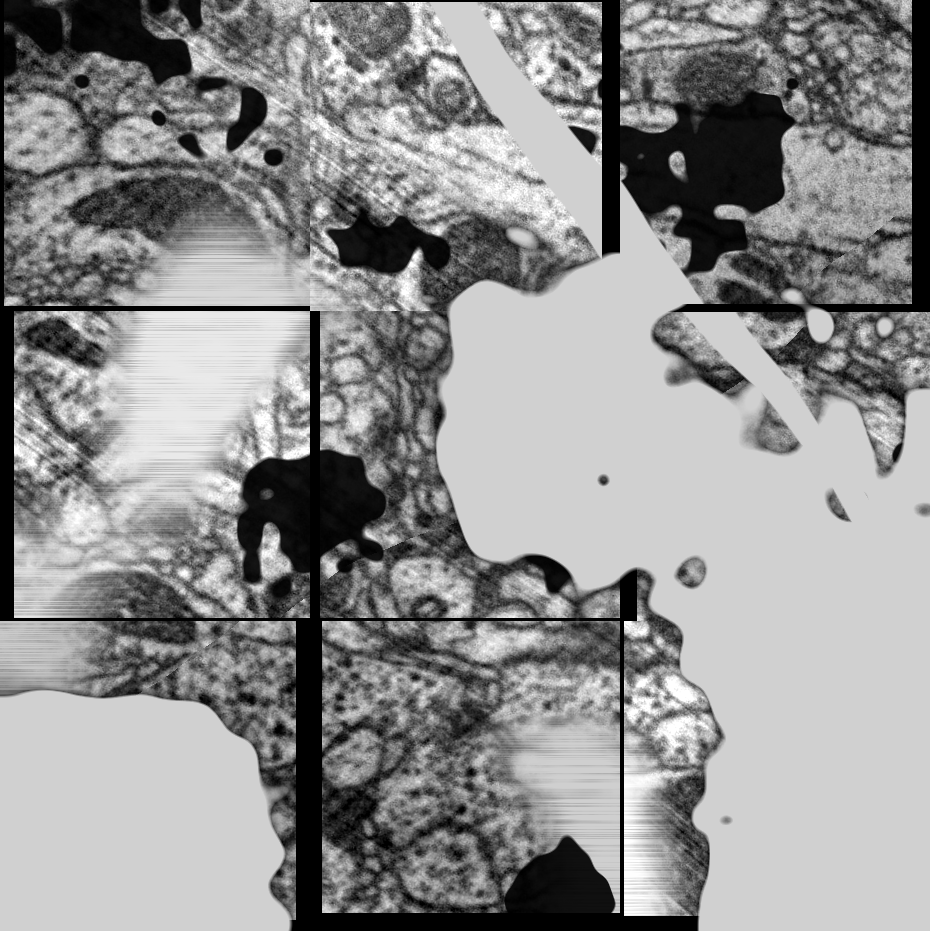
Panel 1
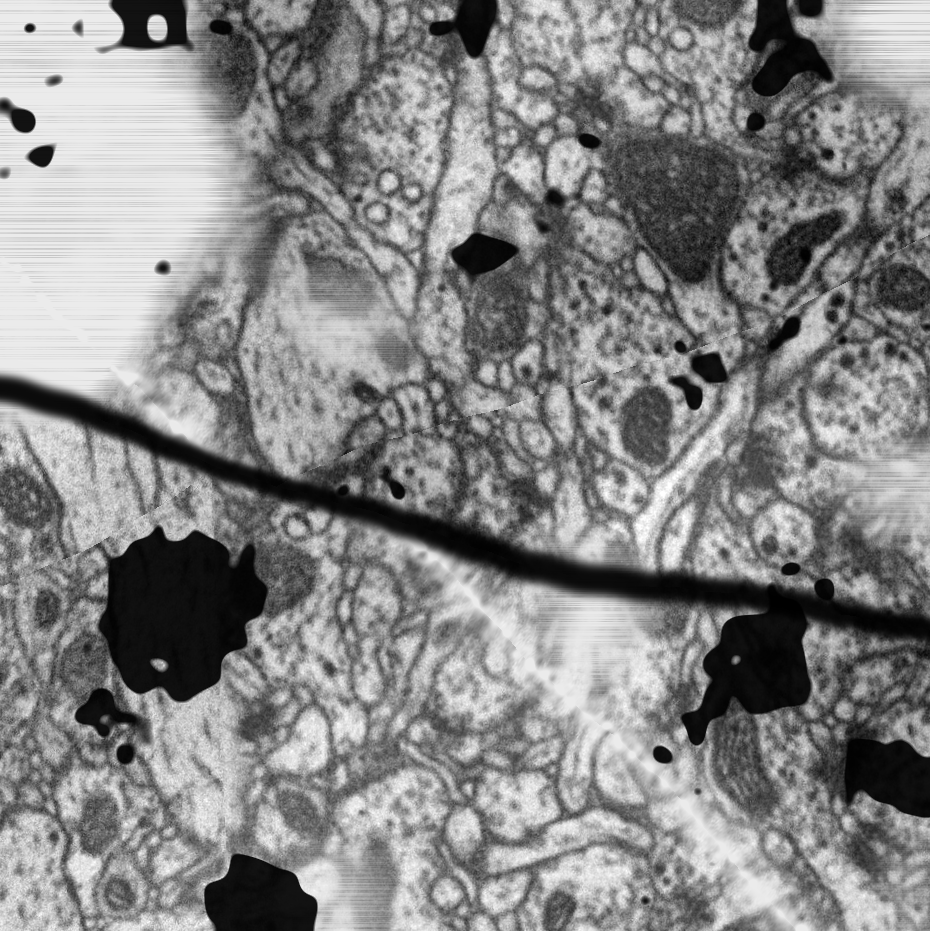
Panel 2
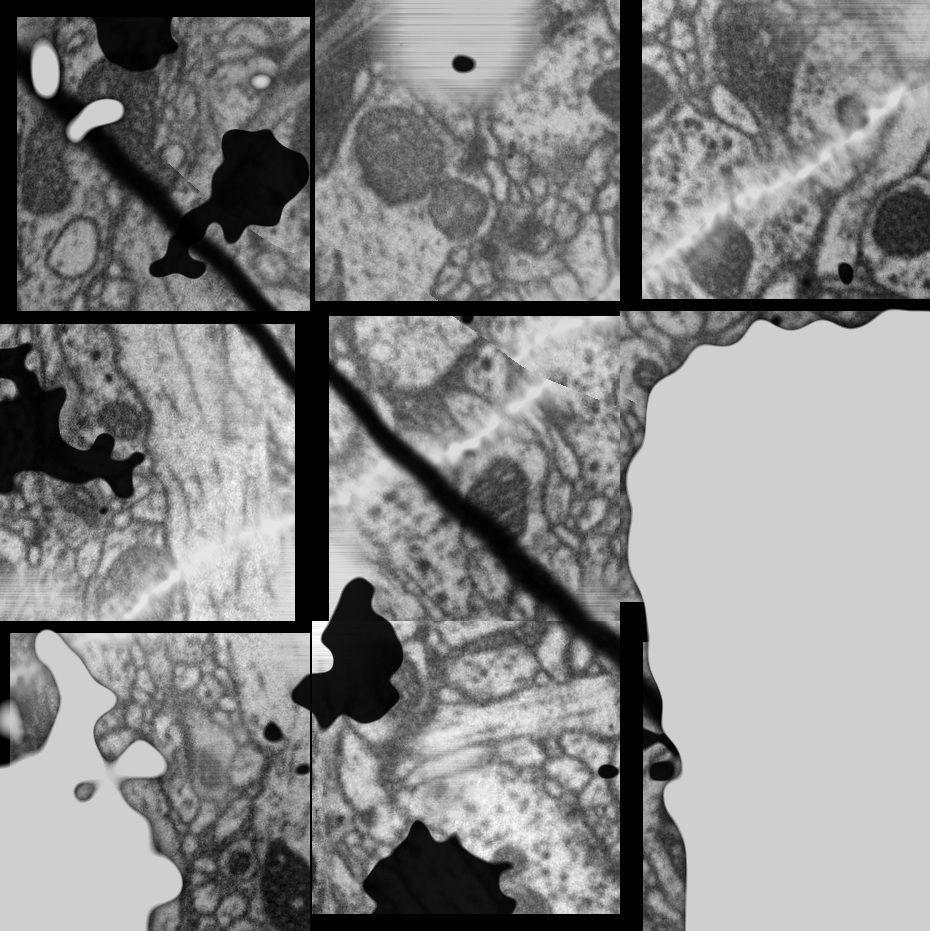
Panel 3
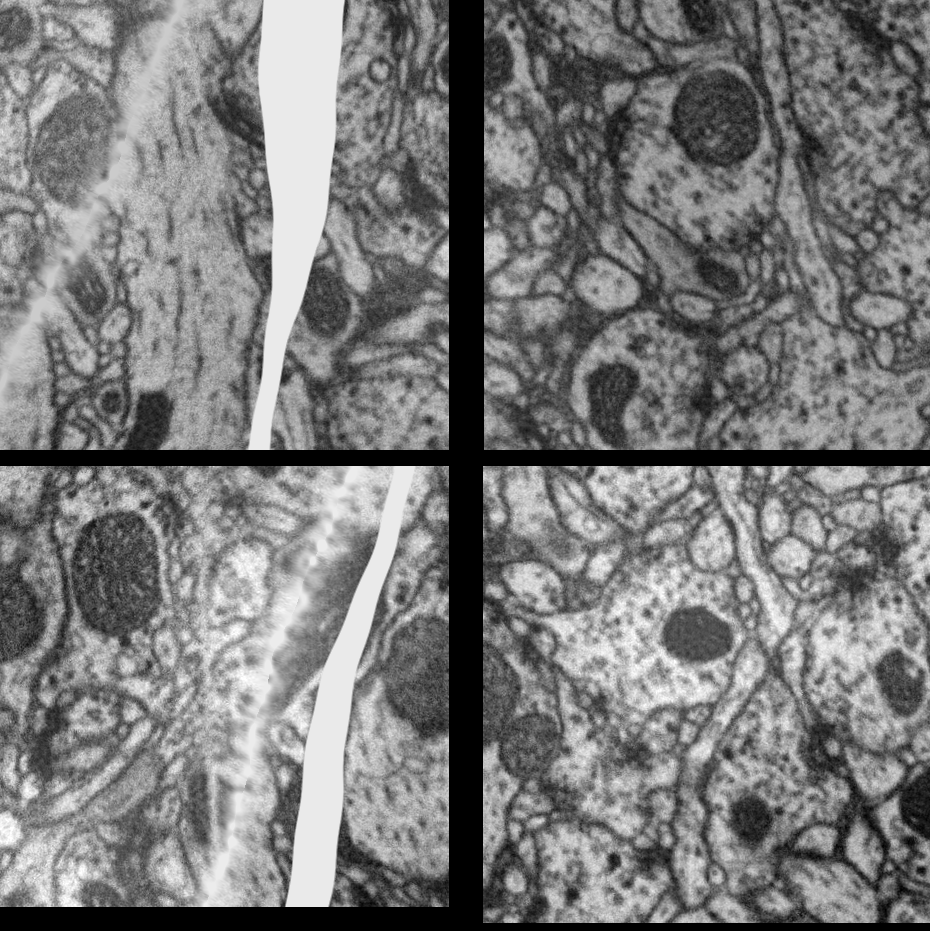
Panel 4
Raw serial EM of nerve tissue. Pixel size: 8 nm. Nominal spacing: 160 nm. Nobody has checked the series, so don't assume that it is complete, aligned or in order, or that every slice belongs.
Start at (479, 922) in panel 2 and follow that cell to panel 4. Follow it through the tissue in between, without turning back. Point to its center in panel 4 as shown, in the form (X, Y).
(500, 380)

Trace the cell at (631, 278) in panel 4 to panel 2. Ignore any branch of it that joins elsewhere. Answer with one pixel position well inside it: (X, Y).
(518, 805)

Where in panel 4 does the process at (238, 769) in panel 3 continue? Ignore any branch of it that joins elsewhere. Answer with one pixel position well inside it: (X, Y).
(112, 330)

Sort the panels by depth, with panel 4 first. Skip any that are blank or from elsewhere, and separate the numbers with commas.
4, 3, 2, 1

